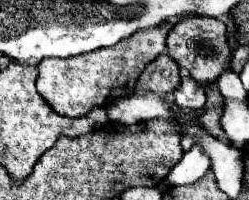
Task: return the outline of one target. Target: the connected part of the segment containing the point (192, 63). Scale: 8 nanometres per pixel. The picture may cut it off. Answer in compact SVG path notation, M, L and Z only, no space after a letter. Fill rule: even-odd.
M184 17L170 31L166 45L168 45L168 55L202 85L216 83L224 71L230 71L232 51L230 51L228 37L226 37L226 25L220 19Z

